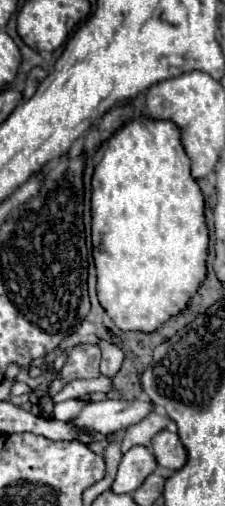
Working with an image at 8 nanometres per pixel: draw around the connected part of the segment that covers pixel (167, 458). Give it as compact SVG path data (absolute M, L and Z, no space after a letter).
M162 430L152 438L152 450L154 450L156 462L172 472L180 470L188 460L178 434L172 434L168 430Z

